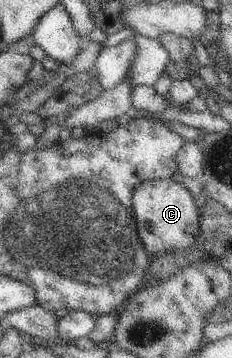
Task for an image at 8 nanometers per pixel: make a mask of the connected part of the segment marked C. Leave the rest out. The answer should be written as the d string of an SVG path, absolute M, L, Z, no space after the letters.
M172 178L146 180L141 183L132 194L132 209L137 221L137 230L142 243L149 255L158 255L166 251L188 249L194 245L196 237L200 235L200 217L198 217L197 197L193 197Z

